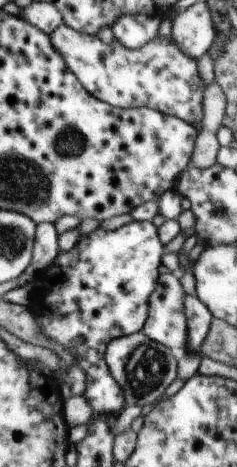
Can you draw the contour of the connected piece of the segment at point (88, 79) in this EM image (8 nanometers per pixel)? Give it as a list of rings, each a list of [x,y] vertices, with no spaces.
[[[62,24],[51,34],[58,50],[82,86],[102,102],[114,108],[148,107],[181,118],[188,124],[198,124],[204,118],[204,81],[198,73],[197,61],[184,54],[171,37],[158,36],[144,46],[130,50],[120,42],[105,44],[97,35],[81,34]]]

